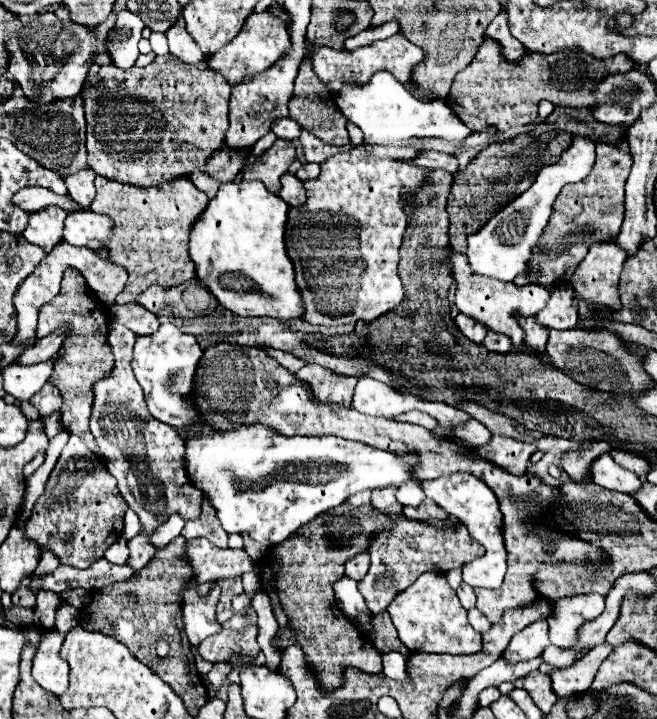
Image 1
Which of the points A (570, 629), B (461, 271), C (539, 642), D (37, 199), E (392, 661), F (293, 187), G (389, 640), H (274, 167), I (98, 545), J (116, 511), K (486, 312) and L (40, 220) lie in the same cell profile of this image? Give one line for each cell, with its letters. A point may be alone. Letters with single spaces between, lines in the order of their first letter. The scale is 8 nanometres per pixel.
A
B K
C
D
E
F
G
H
I J
L

